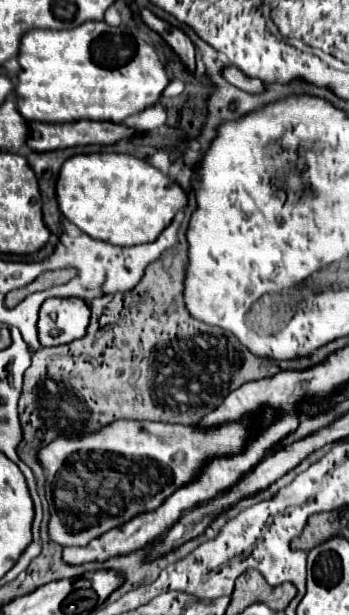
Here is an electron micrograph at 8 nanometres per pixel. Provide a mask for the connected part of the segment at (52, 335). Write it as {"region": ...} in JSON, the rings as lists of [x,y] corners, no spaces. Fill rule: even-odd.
{"region":[[[50,299],[40,307],[38,339],[42,347],[56,347],[86,335],[90,311],[86,301]]]}

